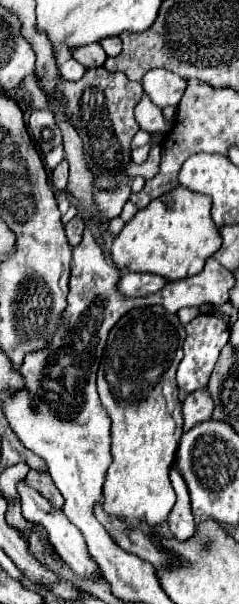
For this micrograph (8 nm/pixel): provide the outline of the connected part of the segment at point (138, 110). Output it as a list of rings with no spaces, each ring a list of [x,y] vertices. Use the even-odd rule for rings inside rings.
[[[143,95],[143,99],[137,103],[135,107],[135,119],[139,123],[139,127],[147,133],[153,133],[153,131],[165,131],[167,125],[165,125],[165,119],[161,115],[161,109],[157,109],[157,105],[153,105],[153,101]]]

